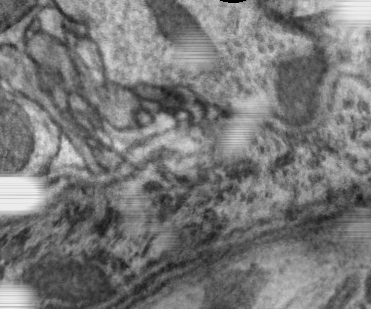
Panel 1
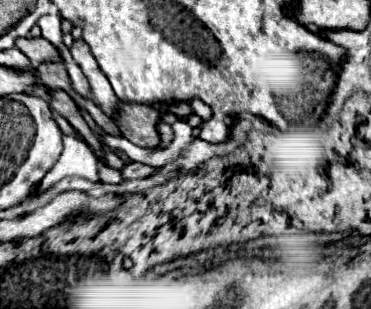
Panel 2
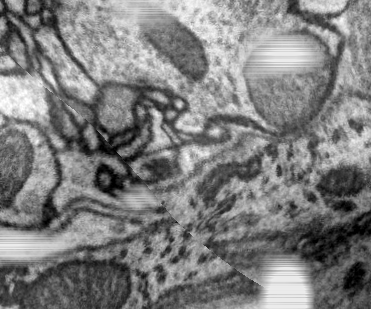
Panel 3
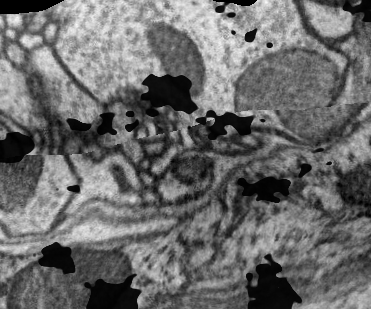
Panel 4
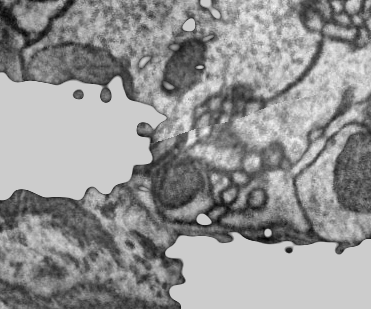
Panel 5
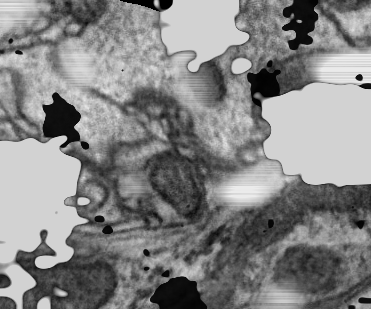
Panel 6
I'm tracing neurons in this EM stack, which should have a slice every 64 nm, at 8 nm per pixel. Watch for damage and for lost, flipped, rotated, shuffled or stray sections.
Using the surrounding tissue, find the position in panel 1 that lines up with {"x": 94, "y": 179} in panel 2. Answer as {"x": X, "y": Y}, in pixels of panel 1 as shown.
{"x": 86, "y": 177}

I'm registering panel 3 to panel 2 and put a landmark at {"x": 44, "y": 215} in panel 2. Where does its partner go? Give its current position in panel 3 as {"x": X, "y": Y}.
{"x": 60, "y": 224}

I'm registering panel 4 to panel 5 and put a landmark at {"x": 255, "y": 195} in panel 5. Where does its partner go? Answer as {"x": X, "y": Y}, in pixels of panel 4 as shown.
{"x": 122, "y": 191}

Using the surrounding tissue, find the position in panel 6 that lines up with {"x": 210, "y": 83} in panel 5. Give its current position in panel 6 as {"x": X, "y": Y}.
{"x": 176, "y": 87}

